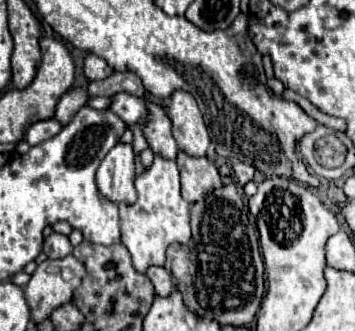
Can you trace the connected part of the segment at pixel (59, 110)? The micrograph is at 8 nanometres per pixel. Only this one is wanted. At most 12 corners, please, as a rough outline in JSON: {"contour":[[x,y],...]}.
{"contour":[[70,89],[56,105],[62,127],[88,99],[86,89]]}

